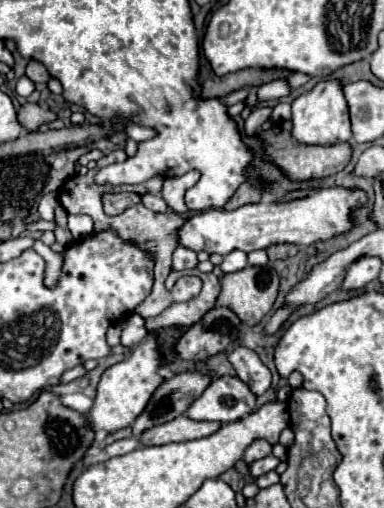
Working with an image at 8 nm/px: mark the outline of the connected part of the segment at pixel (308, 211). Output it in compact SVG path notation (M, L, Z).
M344 187L318 189L308 197L290 199L290 201L270 201L270 203L252 203L242 205L234 211L226 209L208 209L194 215L180 227L180 245L190 245L192 251L208 251L228 255L236 249L250 253L256 249L268 249L276 243L296 243L312 245L316 241L326 241L340 233L346 233L350 223L350 211L366 203L364 191L348 191Z

